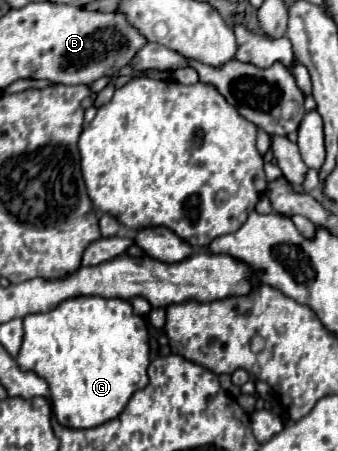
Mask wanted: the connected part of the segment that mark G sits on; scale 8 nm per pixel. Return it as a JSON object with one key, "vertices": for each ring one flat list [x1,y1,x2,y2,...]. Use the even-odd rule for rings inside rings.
{"vertices":[[101,296,71,298,51,312,25,316,23,326,25,336,21,344,21,356,17,356,17,364,21,370,33,370,37,376,47,380,53,400,53,412,57,420,67,428,93,428,117,418,127,406,133,392,149,384,149,330,145,318,133,312,129,300]]}

